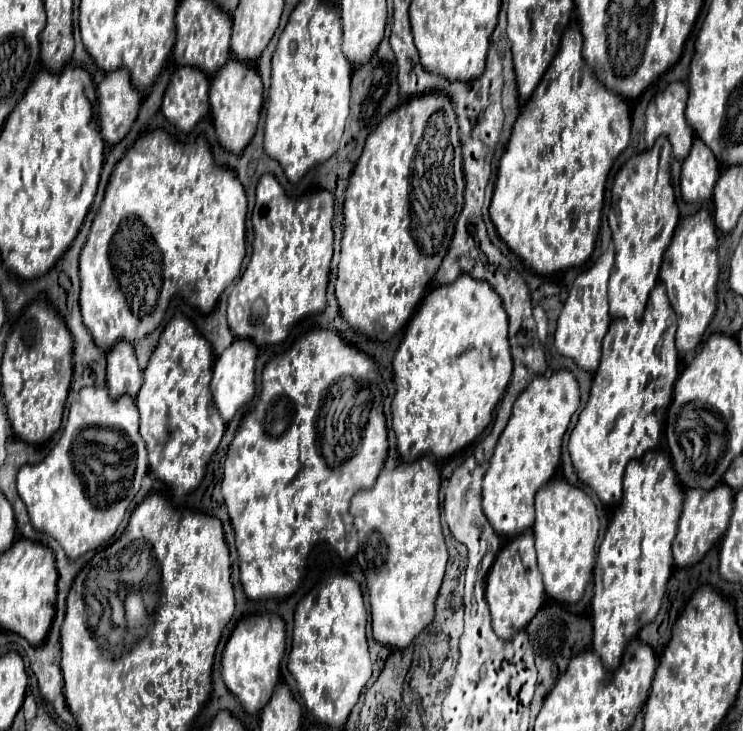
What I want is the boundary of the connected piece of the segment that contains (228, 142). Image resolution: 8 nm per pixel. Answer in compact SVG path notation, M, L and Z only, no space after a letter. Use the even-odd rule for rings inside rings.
M229 59L229 63L225 63L225 67L217 71L217 75L211 79L209 101L221 147L233 155L241 155L255 135L263 107L263 83L259 73L251 65L239 63L237 59Z

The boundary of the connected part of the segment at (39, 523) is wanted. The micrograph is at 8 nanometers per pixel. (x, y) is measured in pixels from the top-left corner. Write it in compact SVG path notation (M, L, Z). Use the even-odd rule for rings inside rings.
M93 385L79 391L65 431L45 461L21 467L17 491L33 527L57 539L69 559L77 559L115 535L145 475L147 449L139 435L135 401L127 395L111 399L107 387Z

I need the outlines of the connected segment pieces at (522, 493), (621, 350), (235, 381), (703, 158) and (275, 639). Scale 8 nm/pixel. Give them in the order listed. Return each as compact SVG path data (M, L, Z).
M557 371L551 377L539 375L519 395L517 403L513 405L511 419L509 419L503 435L499 437L499 443L491 457L491 465L483 479L483 511L485 511L491 527L497 531L497 535L513 537L513 535L519 535L521 531L529 531L533 527L535 493L553 477L555 467L559 465L563 435L565 435L569 421L571 421L573 413L577 411L577 407L579 407L579 385L569 371Z
M659 283L651 293L645 315L639 323L627 325L623 319L615 319L605 335L603 357L593 379L589 401L581 411L579 421L569 439L569 453L577 477L585 485L589 485L605 505L617 505L621 501L623 473L627 463L631 459L641 459L641 455L645 455L647 451L655 451L659 445L665 411L673 399L673 387L679 377L679 353L675 349L675 327L677 327L675 311L673 307L669 307L665 287Z
M235 339L223 355L217 357L213 367L213 379L211 379L211 393L213 401L223 417L223 421L231 421L233 415L255 397L255 359L257 359L257 345L249 339Z
M693 141L693 149L681 167L681 193L687 203L701 203L711 199L713 187L719 179L719 163L713 151L701 143Z
M247 617L241 619L223 651L221 677L227 689L239 699L247 713L259 713L279 683L279 665L285 653L285 621L273 617Z

